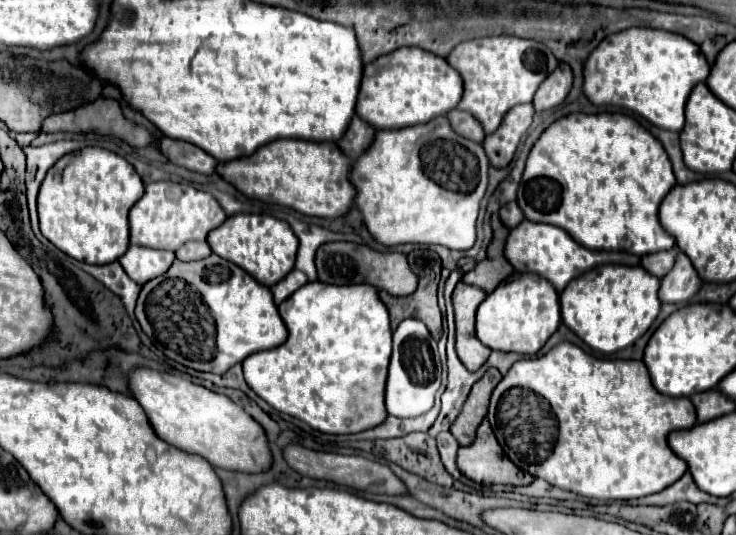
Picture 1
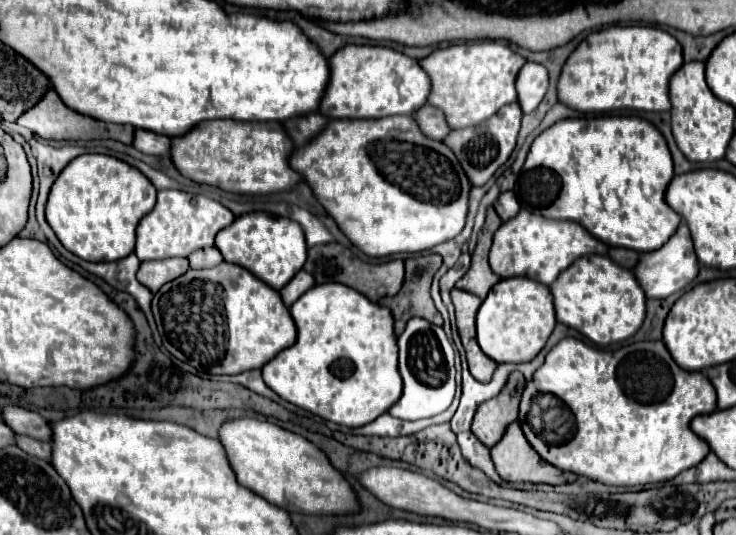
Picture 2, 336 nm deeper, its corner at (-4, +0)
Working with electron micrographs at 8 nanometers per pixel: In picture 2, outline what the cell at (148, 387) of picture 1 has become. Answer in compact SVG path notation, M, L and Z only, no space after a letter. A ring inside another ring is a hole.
M254 417L224 421L218 429L218 439L226 451L238 483L264 497L266 501L286 511L310 515L340 515L358 511L356 495L348 481L308 439Z

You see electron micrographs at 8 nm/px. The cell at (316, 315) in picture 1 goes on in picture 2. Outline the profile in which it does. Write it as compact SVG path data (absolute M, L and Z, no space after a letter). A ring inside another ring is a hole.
M324 283L308 289L290 307L290 315L298 327L296 343L262 367L264 383L284 401L344 427L362 427L398 401L402 379L398 373L398 345L390 309L368 301L362 293L342 283Z

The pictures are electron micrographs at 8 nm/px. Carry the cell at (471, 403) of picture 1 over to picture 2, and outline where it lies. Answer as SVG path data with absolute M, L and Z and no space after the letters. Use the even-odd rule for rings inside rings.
M518 371L510 373L502 391L476 409L476 415L474 415L474 421L472 421L472 433L486 447L496 445L502 439L506 427L512 421L516 421L516 417L518 417L518 397L522 395L524 383L526 381L524 381L522 373L518 373Z

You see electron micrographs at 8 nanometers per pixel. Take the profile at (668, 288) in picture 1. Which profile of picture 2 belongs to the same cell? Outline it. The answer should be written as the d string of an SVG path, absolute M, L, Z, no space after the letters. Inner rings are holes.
M682 221L678 231L674 233L674 237L670 237L670 241L666 245L662 245L662 249L656 249L654 253L644 253L640 255L640 263L634 269L634 275L638 277L638 283L642 285L646 297L650 299L666 299L668 295L682 291L688 283L692 283L696 279L700 271L698 265L698 257L694 253L694 245L692 245L692 237L690 231L686 227L686 223Z

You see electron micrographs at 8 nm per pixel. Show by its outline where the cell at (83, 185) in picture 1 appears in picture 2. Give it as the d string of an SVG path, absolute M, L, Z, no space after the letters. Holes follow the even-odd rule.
M80 155L54 181L46 221L60 243L84 261L118 261L134 251L134 229L154 207L154 185L132 165L110 155Z

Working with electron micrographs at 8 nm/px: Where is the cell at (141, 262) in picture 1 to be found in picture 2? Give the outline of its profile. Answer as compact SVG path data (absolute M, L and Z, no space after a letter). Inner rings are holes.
M160 259L160 261L144 261L138 269L138 281L146 285L152 293L156 293L164 283L180 277L188 271L188 259Z

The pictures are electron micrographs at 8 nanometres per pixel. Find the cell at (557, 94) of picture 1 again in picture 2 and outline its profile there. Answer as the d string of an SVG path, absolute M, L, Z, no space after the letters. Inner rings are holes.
M526 63L518 77L518 103L524 113L532 113L548 91L548 69L540 63Z

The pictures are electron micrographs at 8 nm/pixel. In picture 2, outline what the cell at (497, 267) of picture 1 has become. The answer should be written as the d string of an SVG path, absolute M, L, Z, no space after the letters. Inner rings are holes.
M488 207L488 215L486 215L486 223L482 227L482 231L478 233L478 245L476 251L472 255L472 267L470 271L456 283L458 289L464 289L468 293L478 295L480 299L486 299L488 291L492 289L492 285L496 281L500 281L498 275L494 275L494 271L490 271L488 265L488 251L492 245L492 237L496 233L496 229L500 227L500 217L494 213L494 207Z

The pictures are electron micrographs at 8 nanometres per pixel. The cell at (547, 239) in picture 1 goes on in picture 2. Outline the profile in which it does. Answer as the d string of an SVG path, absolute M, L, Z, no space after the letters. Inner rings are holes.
M520 211L514 219L504 221L494 235L494 245L490 249L490 267L502 279L506 277L530 277L542 281L544 285L552 285L558 275L568 269L582 255L606 255L608 247L586 233L580 225L572 221L550 221L538 217L530 211Z

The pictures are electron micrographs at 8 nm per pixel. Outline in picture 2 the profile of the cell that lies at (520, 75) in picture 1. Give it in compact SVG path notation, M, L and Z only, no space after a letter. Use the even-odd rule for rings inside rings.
M474 41L458 43L444 49L436 49L420 61L422 69L432 79L430 105L442 109L452 129L464 129L490 119L500 107L518 101L516 77L524 67L526 57L512 51L498 41Z

